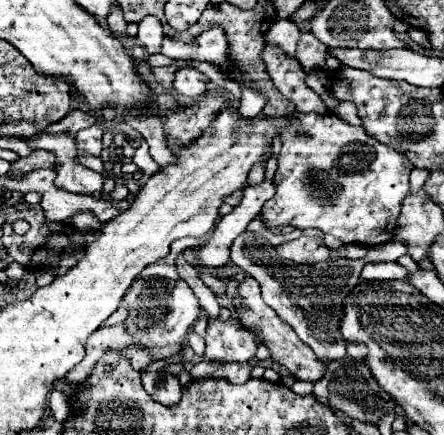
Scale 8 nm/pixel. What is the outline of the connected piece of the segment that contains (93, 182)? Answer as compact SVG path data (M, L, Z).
M37 134L29 140L25 140L34 150L43 149L55 152L57 156L57 178L55 186L63 188L67 192L75 194L95 194L103 186L103 176L99 172L93 172L81 164L77 164L75 154L75 140L71 136L63 134Z

